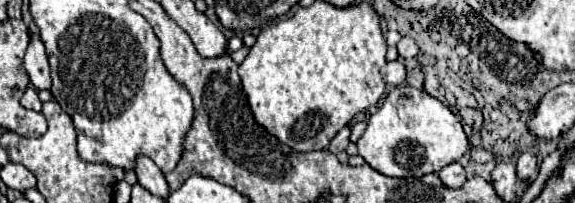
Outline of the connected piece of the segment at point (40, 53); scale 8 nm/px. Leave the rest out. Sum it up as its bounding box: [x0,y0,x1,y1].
[24,32,50,90]

